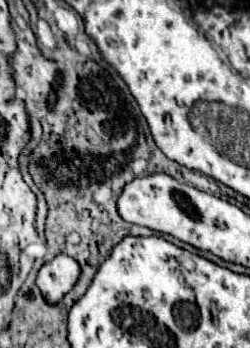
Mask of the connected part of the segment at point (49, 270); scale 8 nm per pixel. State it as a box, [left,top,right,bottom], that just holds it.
[36,255,80,305]

